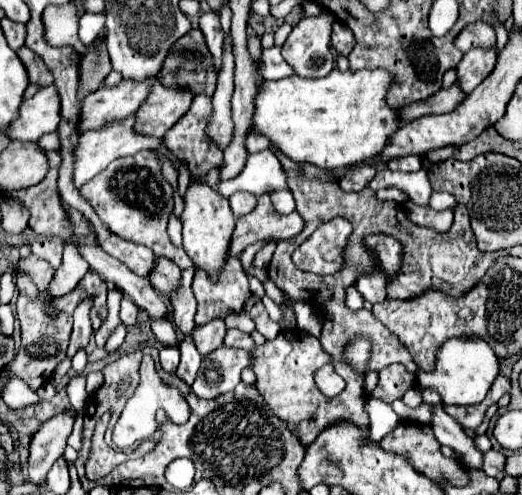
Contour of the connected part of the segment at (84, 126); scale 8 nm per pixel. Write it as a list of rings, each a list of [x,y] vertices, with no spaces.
[[[153,78],[149,82],[137,82],[137,86],[133,86],[133,82],[121,80],[115,88],[103,86],[101,90],[97,90],[97,94],[83,98],[77,114],[77,134],[99,130],[133,114],[145,100],[151,82]]]

